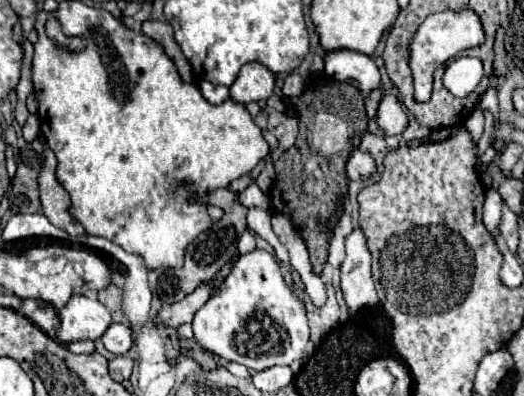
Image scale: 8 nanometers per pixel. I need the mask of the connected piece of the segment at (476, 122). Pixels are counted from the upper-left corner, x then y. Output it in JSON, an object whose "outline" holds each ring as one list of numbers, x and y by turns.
{"outline":[[475,108,473,110,473,114,465,120,465,126,467,126,467,130,471,132,471,136,473,136,473,140,477,142,479,138,481,138,481,132,483,132,483,110,481,108]]}

